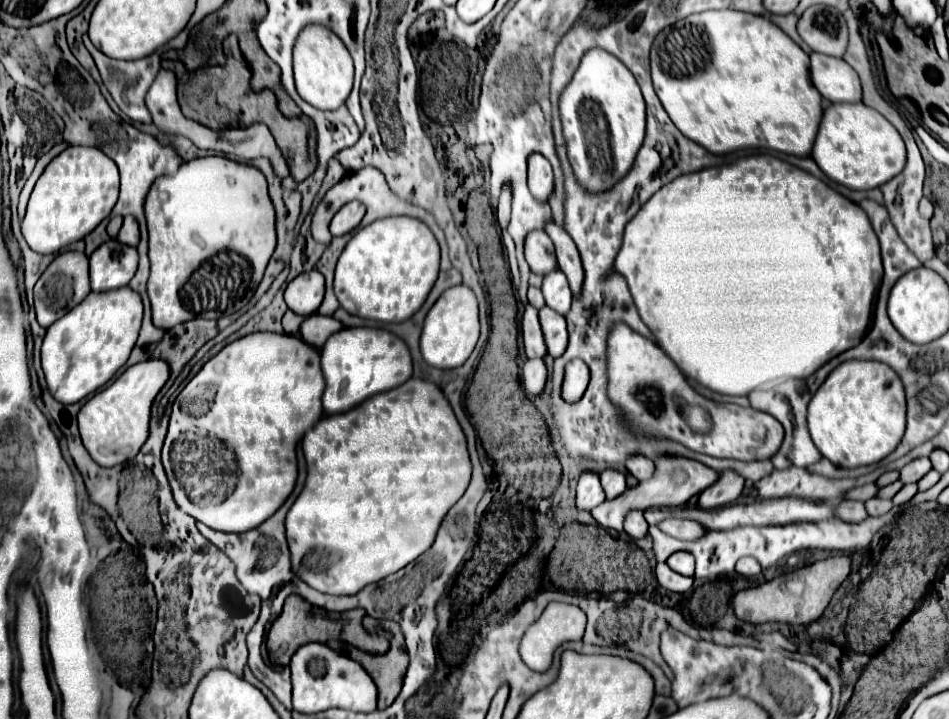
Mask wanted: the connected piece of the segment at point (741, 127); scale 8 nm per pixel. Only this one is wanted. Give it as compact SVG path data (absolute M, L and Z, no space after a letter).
M703 11L663 29L651 49L651 77L675 127L715 155L737 149L773 149L797 157L811 153L823 115L821 93L811 85L809 55L773 21L743 11Z

